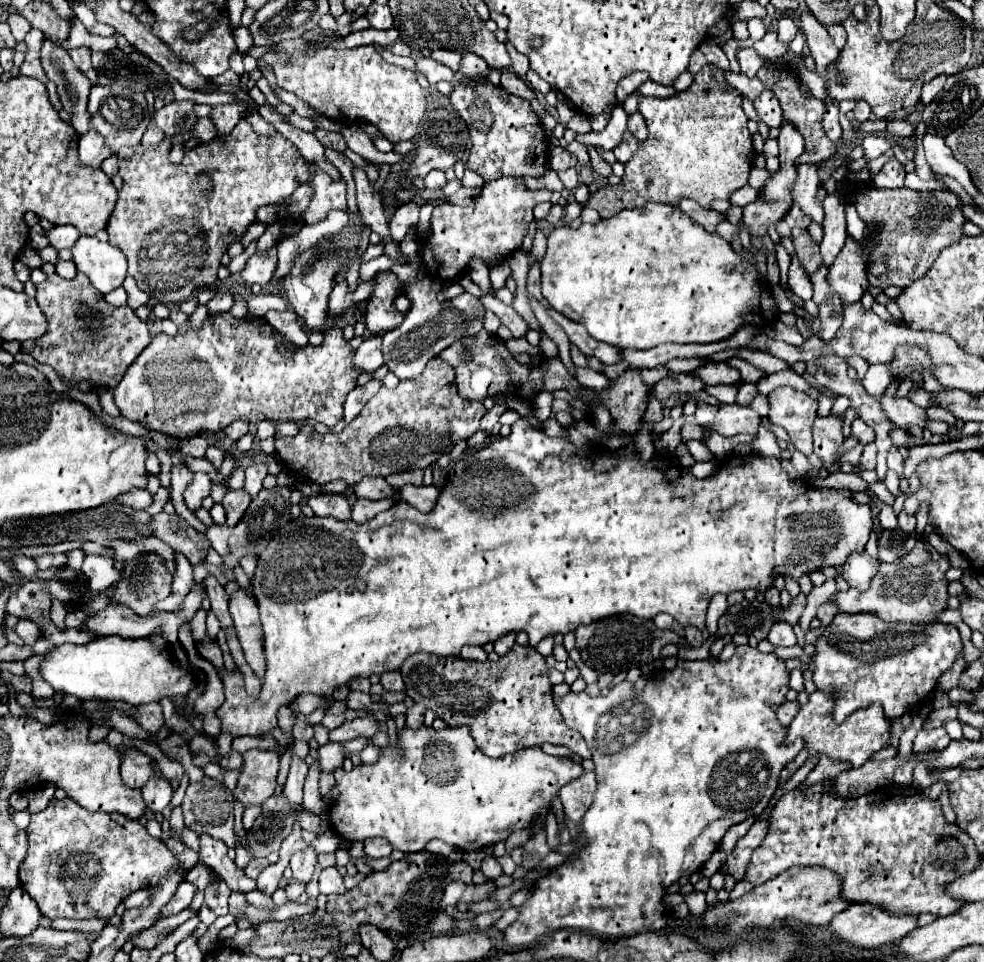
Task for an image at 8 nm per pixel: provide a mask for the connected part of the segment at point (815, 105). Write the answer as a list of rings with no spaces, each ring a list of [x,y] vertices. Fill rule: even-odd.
[[[783,66],[781,78],[779,78],[779,82],[775,82],[773,92],[781,102],[783,118],[789,124],[793,124],[797,128],[797,132],[803,136],[803,140],[805,140],[805,152],[796,159],[795,163],[797,165],[801,163],[817,164],[817,162],[823,162],[823,160],[829,160],[831,156],[835,156],[837,154],[837,144],[831,142],[829,138],[825,138],[825,132],[823,132],[822,118],[825,112],[825,104],[821,100],[801,92],[801,84],[799,84],[797,74],[793,70],[789,70],[787,66]]]

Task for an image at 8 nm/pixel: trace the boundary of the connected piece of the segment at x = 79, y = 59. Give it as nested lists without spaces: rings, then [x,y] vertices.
[[[77,48],[77,50],[69,50],[69,54],[75,60],[75,64],[79,64],[79,68],[83,68],[83,72],[91,80],[91,84],[97,84],[97,72],[91,64],[91,50],[89,48]]]

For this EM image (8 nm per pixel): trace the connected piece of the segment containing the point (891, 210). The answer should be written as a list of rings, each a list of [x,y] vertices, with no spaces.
[[[853,182],[849,186],[849,198],[855,200],[857,212],[865,224],[873,224],[873,222],[881,224],[881,230],[877,234],[879,246],[869,256],[869,284],[871,286],[907,288],[909,284],[913,284],[915,280],[925,276],[925,272],[933,266],[933,262],[937,260],[937,256],[943,248],[947,248],[953,242],[959,242],[963,238],[961,228],[965,224],[965,216],[959,208],[959,198],[951,192],[917,192],[917,190],[909,190],[909,188],[881,190],[881,188],[867,186],[863,182]]]

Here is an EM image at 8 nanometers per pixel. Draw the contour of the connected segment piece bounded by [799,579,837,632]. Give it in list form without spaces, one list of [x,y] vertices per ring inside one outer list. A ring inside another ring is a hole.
[[[828,579],[821,586],[813,587],[813,590],[807,595],[807,604],[799,621],[800,627],[805,632],[809,631],[810,622],[815,618],[818,607],[828,601],[836,591],[836,584],[833,579]]]

